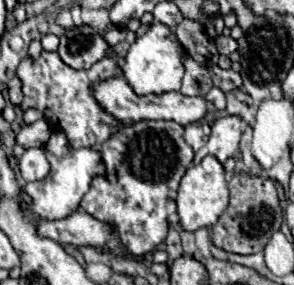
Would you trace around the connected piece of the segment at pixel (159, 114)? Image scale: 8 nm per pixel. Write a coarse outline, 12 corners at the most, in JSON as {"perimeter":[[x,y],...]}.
{"perimeter":[[124,78],[100,80],[92,96],[118,120],[200,122],[214,104],[166,92],[136,96]]}

